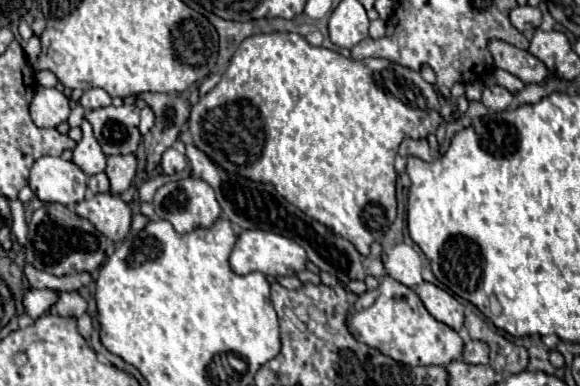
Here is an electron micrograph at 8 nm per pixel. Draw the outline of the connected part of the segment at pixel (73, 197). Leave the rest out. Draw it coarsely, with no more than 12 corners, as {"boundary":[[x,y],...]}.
{"boundary":[[42,156],[30,188],[42,202],[76,204],[88,176],[74,164]]}

